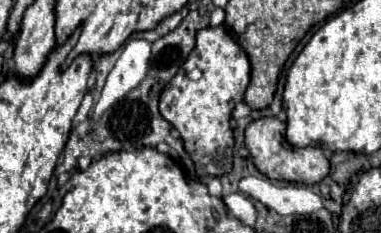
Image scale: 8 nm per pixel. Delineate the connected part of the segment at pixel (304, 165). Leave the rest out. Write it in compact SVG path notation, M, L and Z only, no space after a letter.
M259 118L247 126L245 146L251 152L253 164L271 180L285 180L285 182L297 182L307 186L321 182L331 170L331 162L325 156L325 152L319 146L305 146L305 148L291 146L285 140L285 130L287 124L281 122L279 118Z

